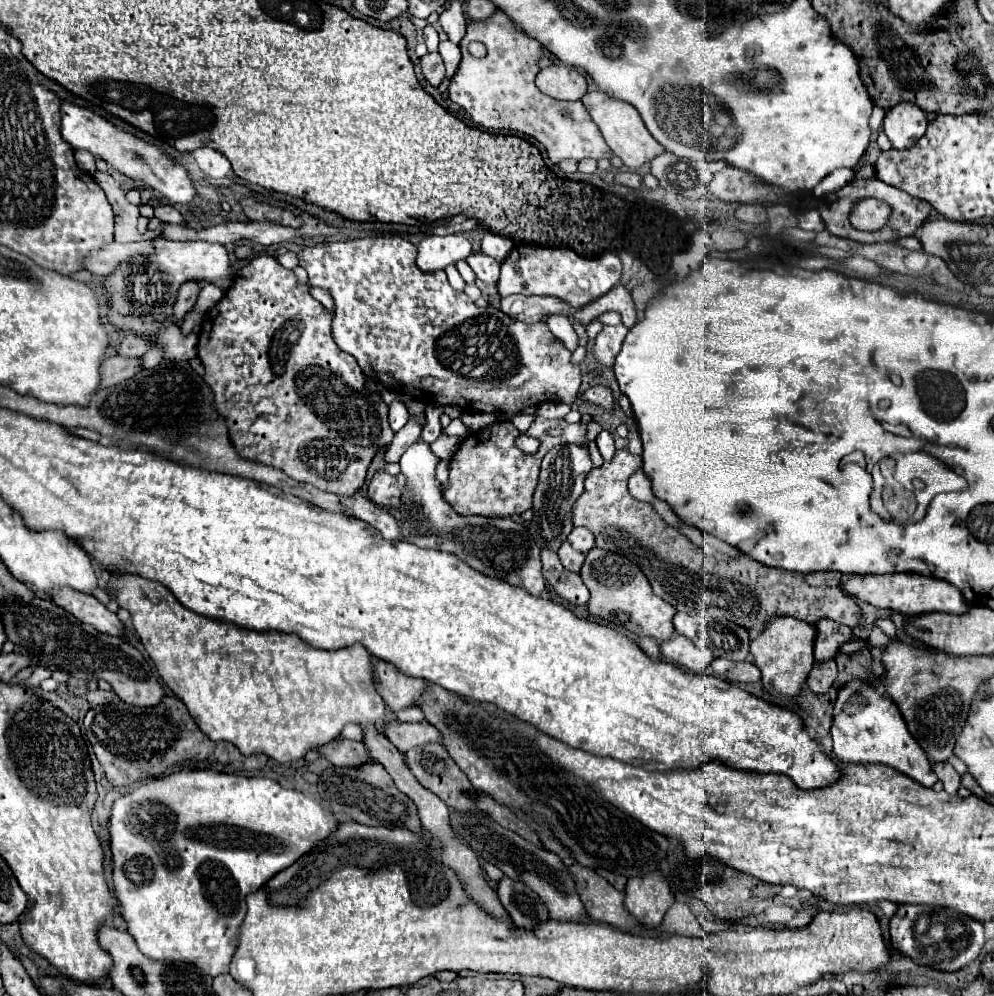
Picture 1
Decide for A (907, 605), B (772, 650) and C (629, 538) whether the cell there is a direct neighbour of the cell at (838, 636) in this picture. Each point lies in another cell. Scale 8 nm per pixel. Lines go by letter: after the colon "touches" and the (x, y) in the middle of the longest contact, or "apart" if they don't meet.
A: apart
B: touches (813, 643)
C: touches (834, 621)

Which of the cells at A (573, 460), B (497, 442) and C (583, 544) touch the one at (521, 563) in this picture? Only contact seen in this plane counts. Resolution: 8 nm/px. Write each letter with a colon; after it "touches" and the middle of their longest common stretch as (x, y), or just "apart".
A: touches (531, 536)
B: touches (469, 514)
C: apart

